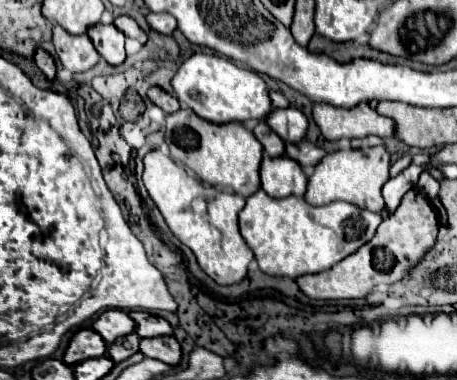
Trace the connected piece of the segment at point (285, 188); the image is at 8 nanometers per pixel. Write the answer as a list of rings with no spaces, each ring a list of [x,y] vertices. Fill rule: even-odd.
[[[265,156],[261,162],[261,186],[273,198],[303,196],[307,182],[303,168],[293,158]]]

